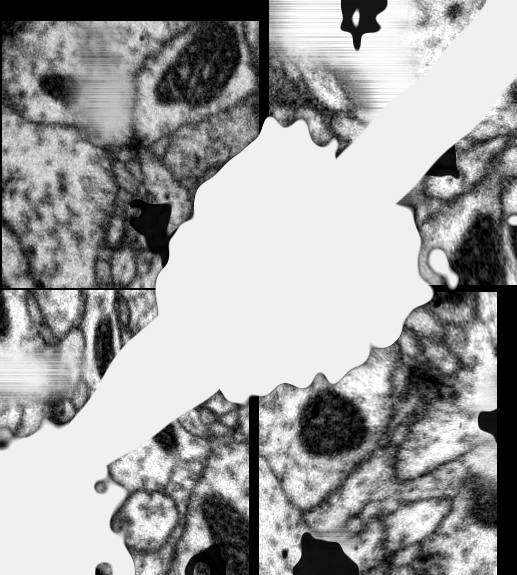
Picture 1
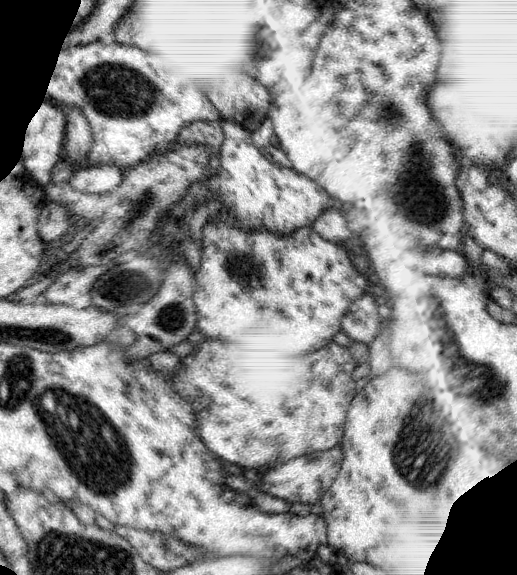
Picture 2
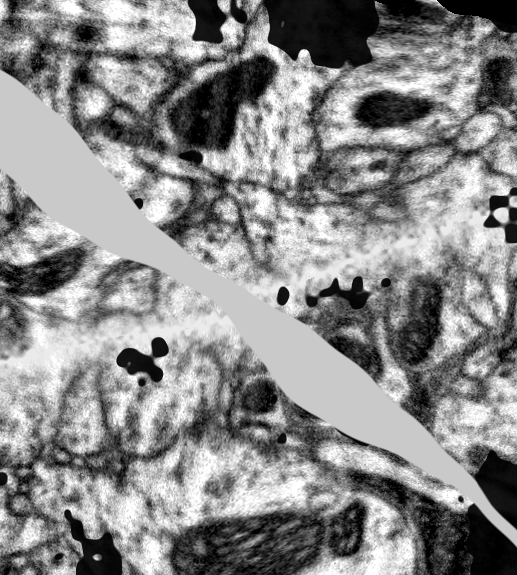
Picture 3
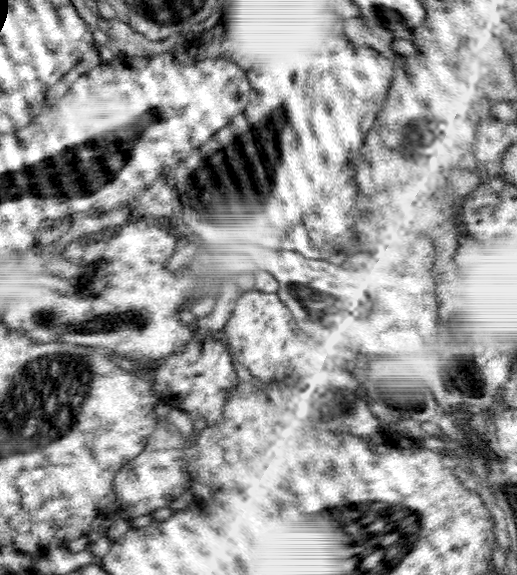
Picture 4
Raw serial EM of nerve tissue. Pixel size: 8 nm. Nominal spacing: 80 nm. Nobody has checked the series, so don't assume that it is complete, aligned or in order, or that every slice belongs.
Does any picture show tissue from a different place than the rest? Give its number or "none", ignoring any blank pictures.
none

